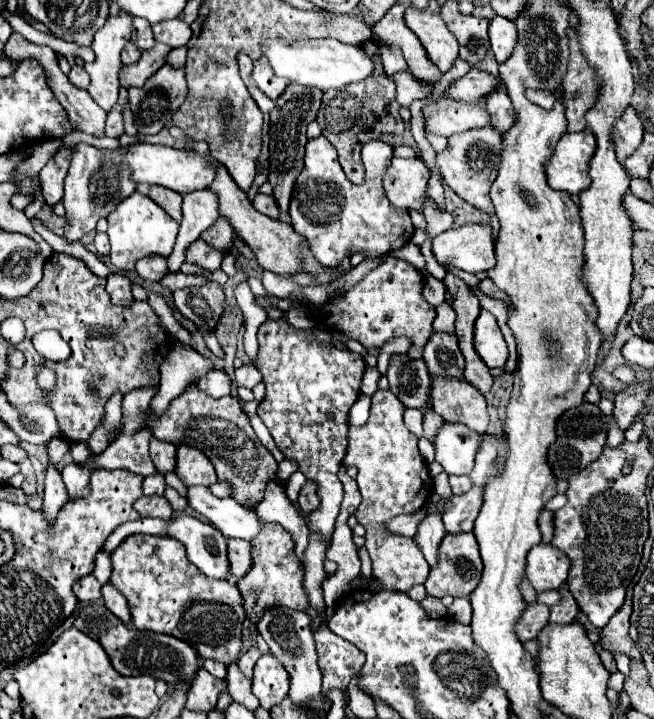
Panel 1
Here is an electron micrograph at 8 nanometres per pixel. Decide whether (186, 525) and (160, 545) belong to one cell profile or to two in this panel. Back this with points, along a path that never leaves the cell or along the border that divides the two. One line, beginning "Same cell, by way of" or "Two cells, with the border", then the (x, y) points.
Two cells, with the border (110, 555), (128, 536), (133, 536), (134, 534), (168, 535), (179, 540), (184, 545), (188, 560), (200, 572), (209, 576), (209, 579), (230, 579)

